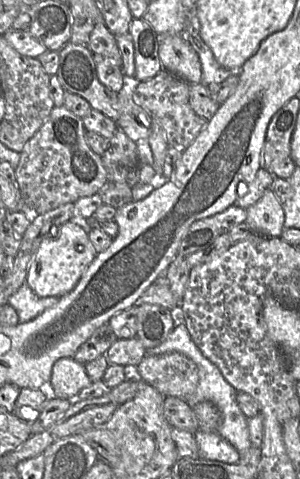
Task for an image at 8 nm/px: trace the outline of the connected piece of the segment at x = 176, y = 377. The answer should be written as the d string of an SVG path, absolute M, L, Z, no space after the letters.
M179 352L144 356L137 365L138 378L154 387L163 396L186 401L199 382L197 365Z

